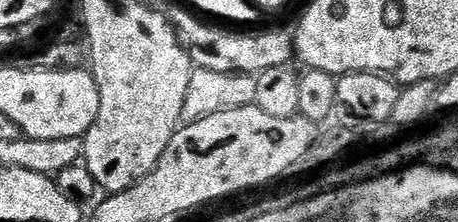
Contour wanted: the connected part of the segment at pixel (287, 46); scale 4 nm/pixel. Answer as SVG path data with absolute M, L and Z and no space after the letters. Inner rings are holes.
M182 19L180 25L182 28L180 43L185 47L191 62L200 69L216 71L217 73L253 75L268 67L290 65L295 56L294 42L287 30L285 33L282 29L258 27L253 31L235 31L228 27L222 33L211 30L203 32L202 29L194 27L191 20L187 19Z

